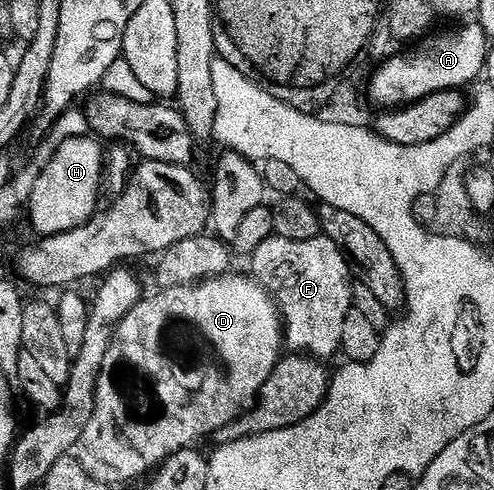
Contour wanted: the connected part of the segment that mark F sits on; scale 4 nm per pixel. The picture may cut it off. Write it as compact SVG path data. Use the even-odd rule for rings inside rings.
M275 235L264 243L260 243L258 248L253 250L252 257L254 257L255 269L253 272L259 278L267 277L262 279L268 282L269 288L276 294L277 304L284 316L285 344L289 348L291 345L294 348L291 350L299 354L319 359L327 359L326 357L334 357L340 353L345 339L345 323L348 315L355 308L354 287L356 284L355 278L350 278L352 265L342 246L325 236L293 241Z

